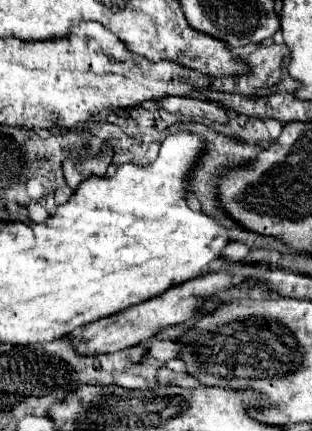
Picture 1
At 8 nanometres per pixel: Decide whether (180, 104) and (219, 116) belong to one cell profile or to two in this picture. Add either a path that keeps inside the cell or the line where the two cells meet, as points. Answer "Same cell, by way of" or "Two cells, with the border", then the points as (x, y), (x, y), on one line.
Same cell, by way of (206, 108)

